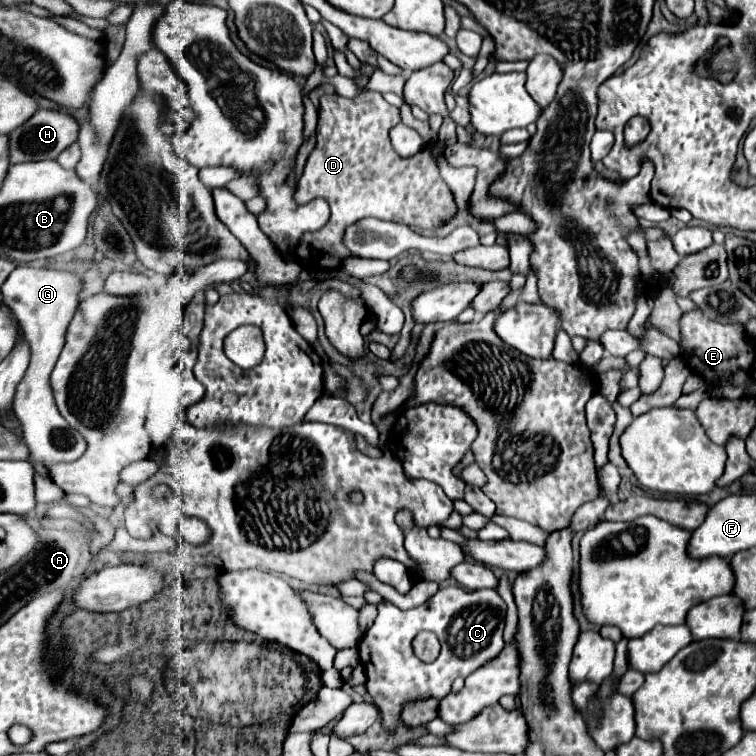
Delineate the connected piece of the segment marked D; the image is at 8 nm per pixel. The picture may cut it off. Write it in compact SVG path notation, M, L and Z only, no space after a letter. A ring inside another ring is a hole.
M364 92L356 98L342 98L338 94L324 94L320 98L316 148L306 160L304 174L294 190L294 200L302 204L324 198L332 214L322 230L300 238L296 248L290 250L298 264L310 270L340 268L344 260L354 256L344 246L346 228L368 216L424 230L434 230L454 218L456 204L450 188L440 178L438 154L430 146L410 158L396 154L388 130L398 122L400 110L390 106L380 92ZM306 250L316 254L308 254L306 258Z

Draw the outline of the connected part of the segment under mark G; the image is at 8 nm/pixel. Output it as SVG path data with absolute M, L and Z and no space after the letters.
M18 266L12 270L8 280L2 286L4 304L12 310L18 318L22 332L30 344L32 358L26 370L26 376L18 384L16 398L14 398L14 414L22 422L24 442L34 458L34 468L38 474L48 476L48 470L56 462L72 462L80 458L86 450L84 436L70 428L70 424L60 416L54 396L50 390L50 372L62 352L66 326L70 324L76 306L78 294L82 290L82 278L68 270L54 270L54 268L32 268L32 266Z

